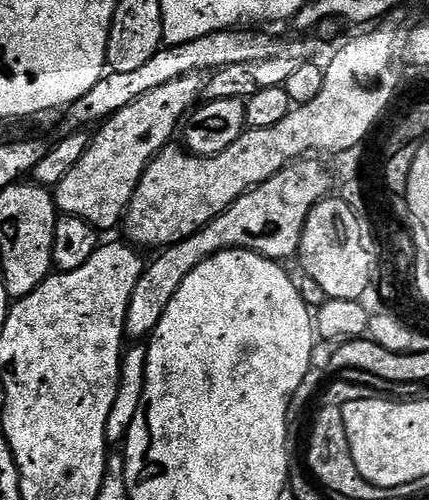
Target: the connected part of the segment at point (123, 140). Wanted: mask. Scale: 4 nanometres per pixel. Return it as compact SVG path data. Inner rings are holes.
M192 74L179 80L171 80L171 84L163 84L163 88L154 88L147 96L139 96L135 104L127 104L119 112L100 123L97 135L89 142L89 147L81 154L81 159L61 178L61 183L55 189L57 209L62 215L79 220L87 220L99 232L113 230L122 225L125 212L131 204L131 196L135 196L135 188L143 176L149 161L153 159L164 146L174 141L173 133L178 133L183 119L198 105L203 94L202 75Z

